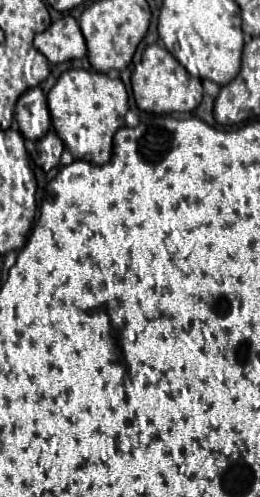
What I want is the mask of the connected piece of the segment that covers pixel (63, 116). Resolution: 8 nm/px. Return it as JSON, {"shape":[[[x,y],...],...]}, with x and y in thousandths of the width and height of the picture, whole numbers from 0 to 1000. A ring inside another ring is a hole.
{"shape":[[[269,139],[246,143],[192,179],[185,219],[200,252],[277,316],[362,332],[400,332],[431,316],[431,276],[477,252],[492,187],[462,159],[423,159],[408,147]]]}

